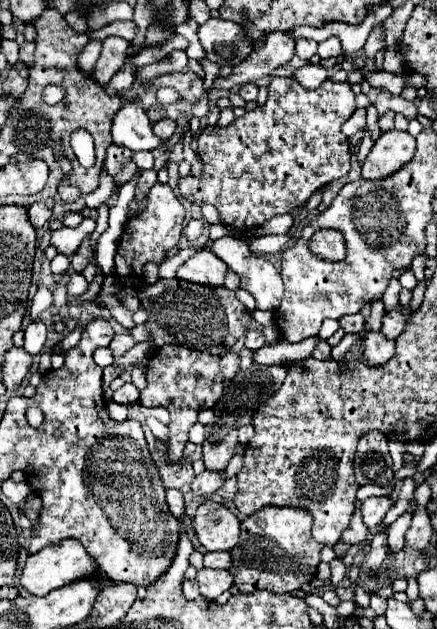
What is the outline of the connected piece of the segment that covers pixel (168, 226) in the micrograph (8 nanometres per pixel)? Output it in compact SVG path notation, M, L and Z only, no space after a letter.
M157 183L151 189L151 199L147 209L139 213L139 217L127 221L127 227L123 231L123 237L119 239L119 247L115 253L115 275L117 277L131 275L131 279L143 281L143 267L147 263L161 263L163 259L167 259L167 251L177 245L181 237L183 217L185 217L185 209L181 201L175 197L173 189L169 185Z

